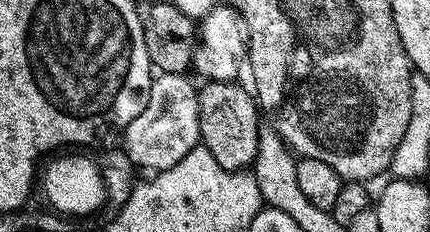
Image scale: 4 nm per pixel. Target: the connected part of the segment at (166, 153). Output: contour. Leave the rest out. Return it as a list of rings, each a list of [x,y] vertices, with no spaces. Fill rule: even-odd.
[[[159,73],[150,83],[148,104],[132,124],[124,128],[126,155],[134,161],[135,167],[142,166],[146,172],[157,172],[180,164],[192,148],[200,142],[200,108],[198,107],[197,85],[189,82],[186,74]]]

